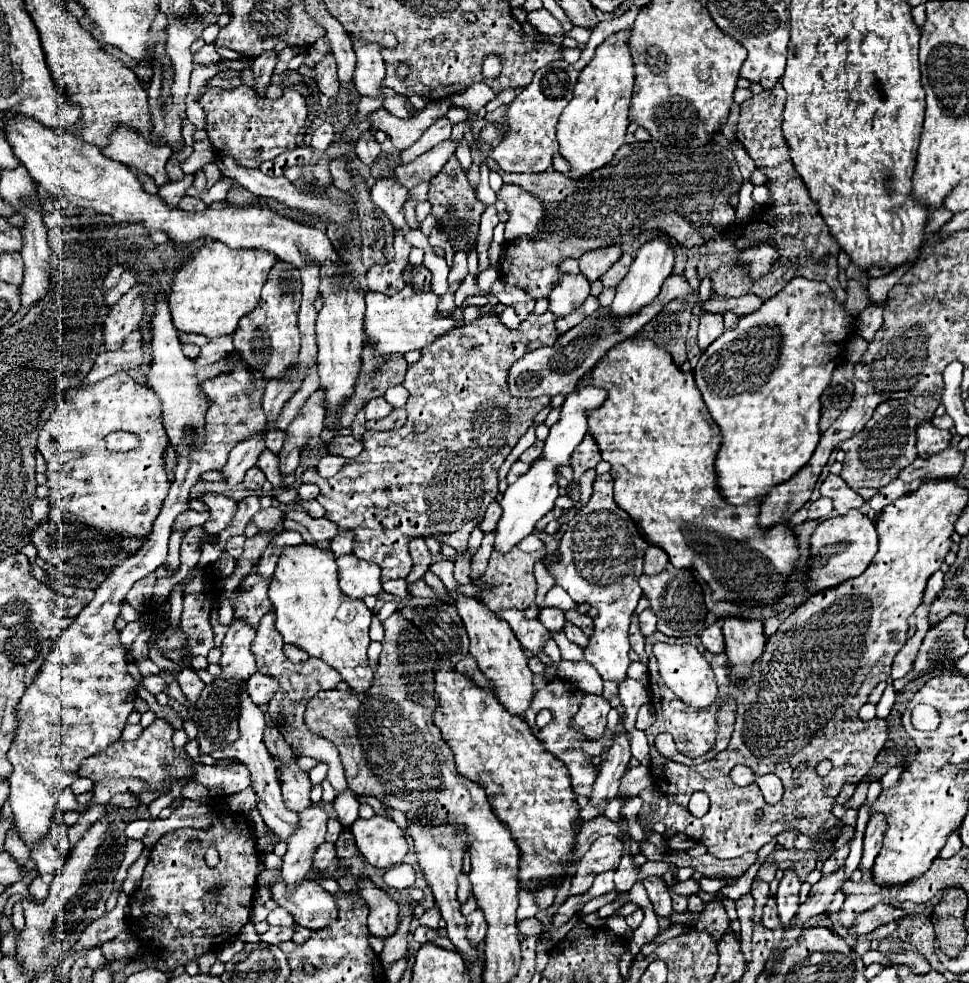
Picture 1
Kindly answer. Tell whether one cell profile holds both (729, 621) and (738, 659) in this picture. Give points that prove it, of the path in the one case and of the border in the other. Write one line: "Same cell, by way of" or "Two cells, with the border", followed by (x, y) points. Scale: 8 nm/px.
Same cell, by way of (745, 645)

